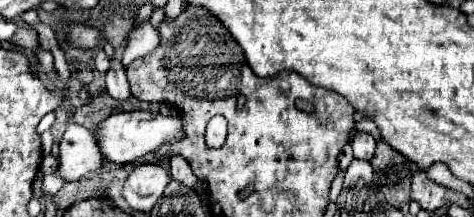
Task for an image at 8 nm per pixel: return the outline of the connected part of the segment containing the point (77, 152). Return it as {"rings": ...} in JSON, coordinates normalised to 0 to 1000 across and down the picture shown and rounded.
{"rings":[[[143,530],[143,594],[127,659],[122,742],[127,742],[127,770],[118,806],[139,825],[139,843],[165,834],[186,788],[211,779],[219,751],[203,631],[186,594],[160,576],[152,530]]]}

